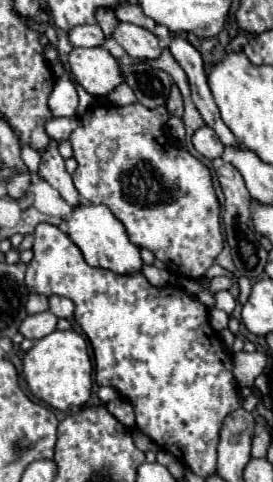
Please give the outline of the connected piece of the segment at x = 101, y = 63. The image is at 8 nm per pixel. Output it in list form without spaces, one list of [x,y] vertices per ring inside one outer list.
[[[73,48],[69,66],[77,82],[93,96],[105,96],[123,82],[117,60],[105,48]]]

